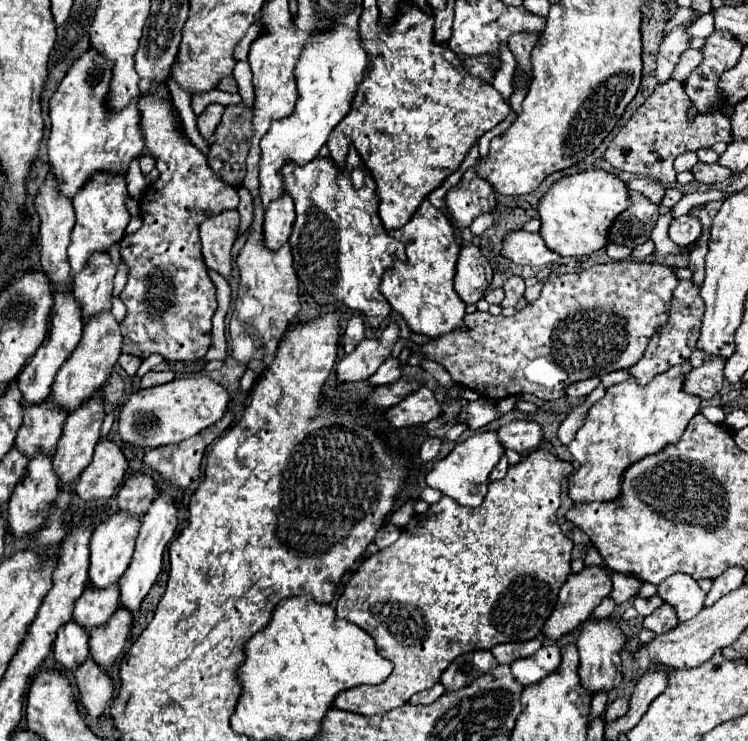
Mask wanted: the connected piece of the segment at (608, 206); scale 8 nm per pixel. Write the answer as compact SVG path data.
M590 169L590 171L580 171L574 175L564 175L552 187L546 191L546 195L538 203L538 213L540 213L540 235L548 249L562 257L576 257L576 255L588 255L600 247L606 245L606 233L612 221L628 207L628 187L622 179L618 179L612 173L600 171L600 169Z

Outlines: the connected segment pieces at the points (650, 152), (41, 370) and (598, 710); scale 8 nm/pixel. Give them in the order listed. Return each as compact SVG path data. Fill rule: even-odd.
M668 79L666 83L660 83L654 89L654 93L632 113L632 117L620 129L620 133L612 139L610 147L604 153L604 159L620 171L644 175L660 183L674 185L676 183L674 159L678 155L686 151L698 151L702 147L712 147L718 141L730 143L732 139L730 119L726 119L720 113L688 117L690 107L692 107L690 99L680 81Z
M54 295L54 307L50 311L48 329L50 331L48 331L44 343L38 347L32 361L18 375L18 389L22 391L22 407L40 405L50 397L50 391L52 391L50 387L54 383L58 369L66 363L66 359L70 357L70 353L76 349L76 345L80 341L84 323L82 323L82 317L78 315L78 305L74 303L72 295Z
M600 691L598 695L594 695L594 699L592 699L592 715L590 715L590 719L594 719L594 717L600 717L602 713L604 713L604 709L606 709L606 701L608 701L608 691Z

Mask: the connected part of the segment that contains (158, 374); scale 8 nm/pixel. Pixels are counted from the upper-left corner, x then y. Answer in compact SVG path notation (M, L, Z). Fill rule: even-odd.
M148 371L144 377L142 377L142 387L156 387L156 385L164 385L168 381L172 381L176 375L172 371Z

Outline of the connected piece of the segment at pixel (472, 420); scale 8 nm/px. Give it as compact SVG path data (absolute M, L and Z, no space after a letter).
M484 397L472 401L468 407L462 409L460 413L460 423L468 423L470 429L482 429L486 427L490 421L498 419L500 415L496 413L494 405L488 403Z

